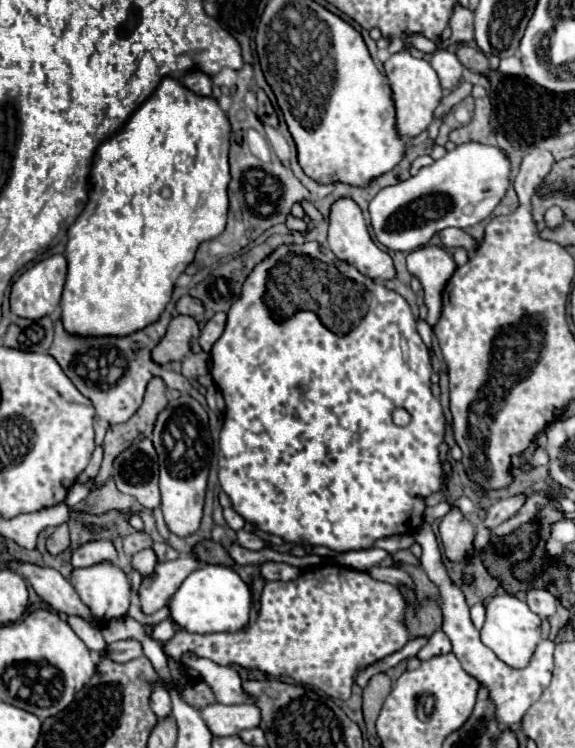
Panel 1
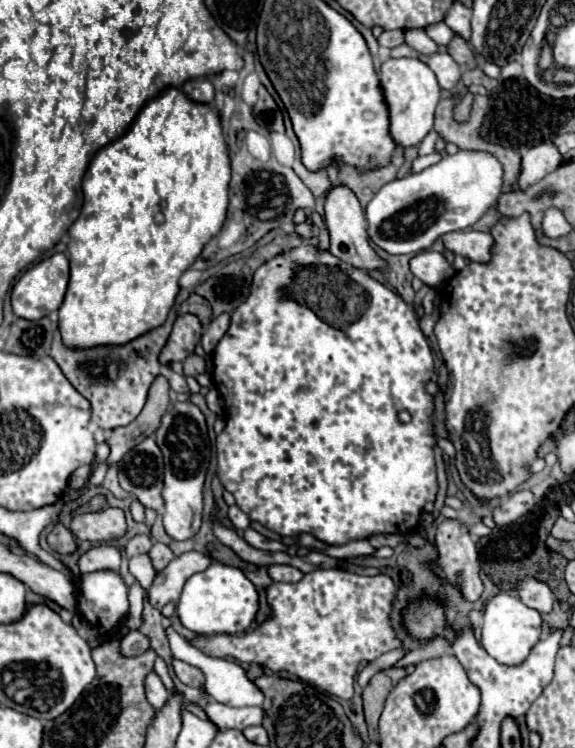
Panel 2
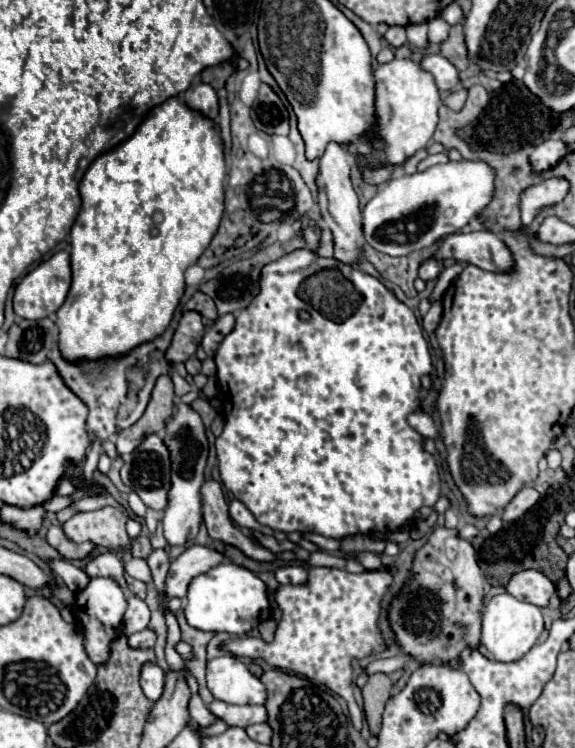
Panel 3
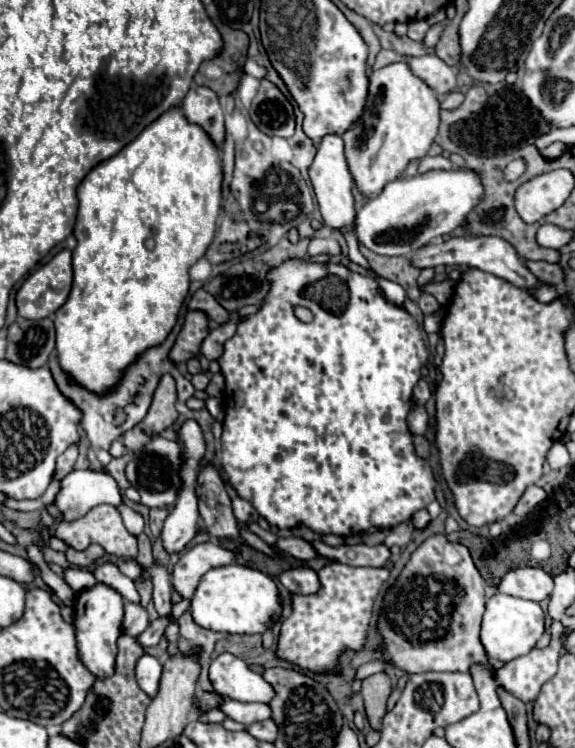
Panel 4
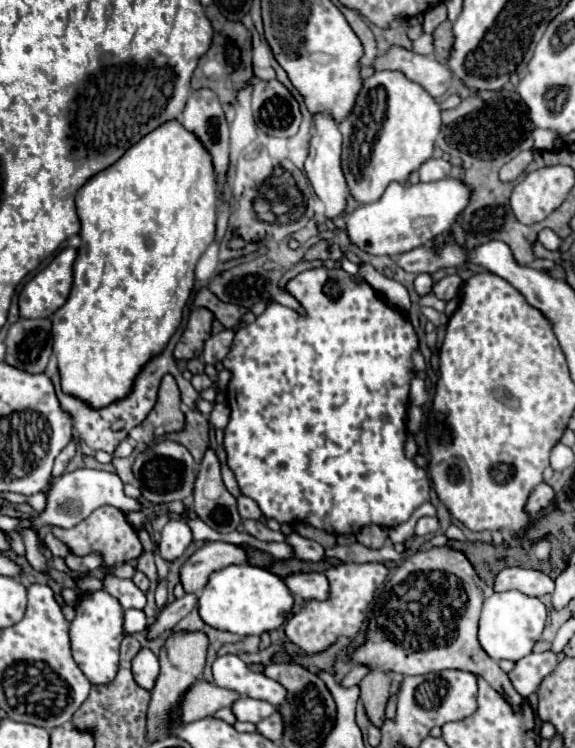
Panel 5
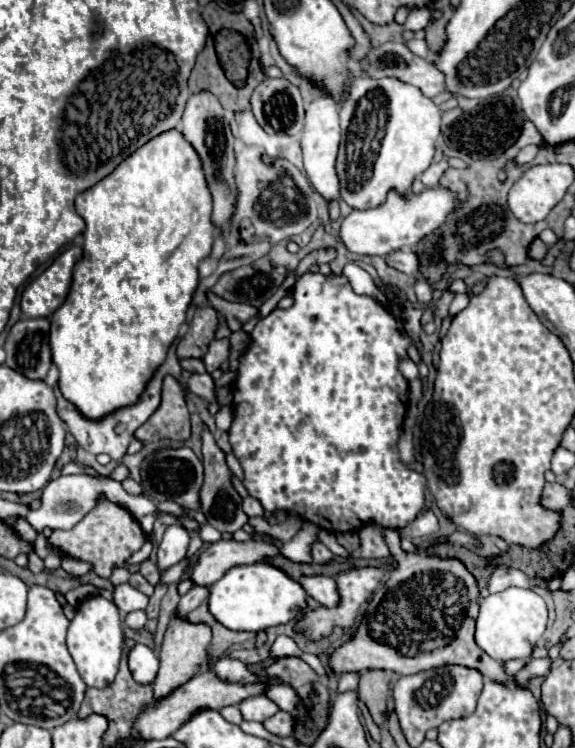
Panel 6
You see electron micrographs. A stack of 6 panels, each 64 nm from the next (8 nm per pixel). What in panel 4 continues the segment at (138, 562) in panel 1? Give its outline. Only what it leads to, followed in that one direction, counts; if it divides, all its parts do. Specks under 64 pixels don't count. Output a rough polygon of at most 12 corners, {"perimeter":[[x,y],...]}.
{"perimeter":[[124,560],[120,564],[122,574],[132,578],[140,578],[144,572],[136,560]]}

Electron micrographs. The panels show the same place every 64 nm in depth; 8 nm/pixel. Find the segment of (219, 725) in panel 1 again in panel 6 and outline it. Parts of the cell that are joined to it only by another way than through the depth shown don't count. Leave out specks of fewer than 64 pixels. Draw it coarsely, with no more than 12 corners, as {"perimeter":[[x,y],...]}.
{"perimeter":[[266,696],[240,702],[244,720],[264,722],[278,712]]}

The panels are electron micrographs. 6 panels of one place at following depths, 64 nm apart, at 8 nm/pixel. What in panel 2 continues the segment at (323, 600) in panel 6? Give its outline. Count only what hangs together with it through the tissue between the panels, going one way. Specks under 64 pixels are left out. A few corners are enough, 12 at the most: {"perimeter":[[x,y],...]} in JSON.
{"perimeter":[[286,564],[268,566],[276,582],[298,582],[304,574]]}

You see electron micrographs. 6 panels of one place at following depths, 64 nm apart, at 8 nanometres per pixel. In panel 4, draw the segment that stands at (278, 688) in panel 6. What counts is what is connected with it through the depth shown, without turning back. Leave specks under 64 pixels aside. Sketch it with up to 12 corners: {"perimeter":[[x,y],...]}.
{"perimeter":[[234,654],[210,664],[218,696],[270,702],[274,688]]}

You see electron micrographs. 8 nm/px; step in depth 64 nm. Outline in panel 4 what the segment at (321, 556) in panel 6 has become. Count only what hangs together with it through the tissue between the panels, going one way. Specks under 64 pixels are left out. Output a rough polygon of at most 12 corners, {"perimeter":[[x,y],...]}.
{"perimeter":[[280,538],[274,546],[296,560],[316,558],[310,542]]}

